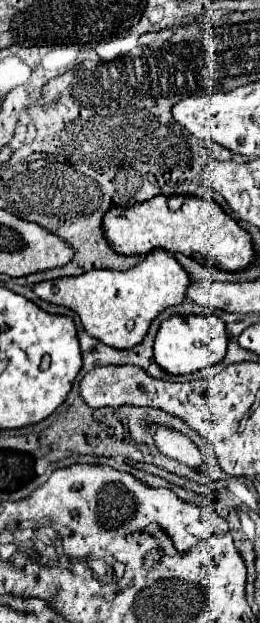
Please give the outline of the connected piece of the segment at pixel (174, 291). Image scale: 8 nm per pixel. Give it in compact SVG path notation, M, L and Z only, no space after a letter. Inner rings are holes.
M155 250L149 252L137 266L125 272L91 270L79 276L61 276L55 280L37 282L33 292L47 302L75 310L89 336L113 348L131 348L143 340L151 320L159 312L181 304L187 284L189 276L179 266L179 262L163 250Z

